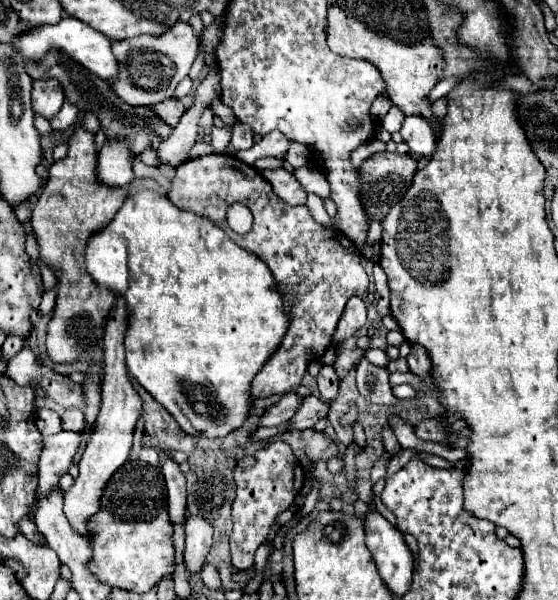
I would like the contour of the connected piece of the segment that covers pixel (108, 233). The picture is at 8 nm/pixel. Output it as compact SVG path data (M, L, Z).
M142 190L138 194L126 196L122 208L116 212L116 216L110 220L110 224L106 224L102 230L94 232L88 238L86 270L100 288L112 290L114 294L118 294L126 300L128 328L126 328L124 346L126 346L128 372L130 372L130 376L134 376L138 380L140 386L144 386L174 416L178 426L188 434L204 434L204 436L210 436L210 438L212 436L226 436L228 432L240 428L246 414L248 414L248 404L252 400L250 382L252 382L254 374L262 368L266 358L270 358L270 354L280 346L282 336L286 332L286 326L290 322L290 316L284 312L282 296L276 290L274 276L270 274L268 266L260 258L250 254L248 250L240 248L234 240L230 240L220 230L220 226L214 224L212 220L208 220L204 216L198 216L196 212L188 212L188 210L182 210L182 208L174 206L166 196L160 196L154 190Z

